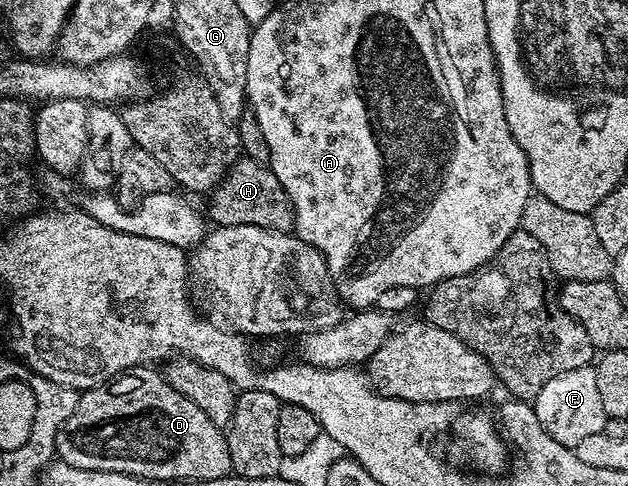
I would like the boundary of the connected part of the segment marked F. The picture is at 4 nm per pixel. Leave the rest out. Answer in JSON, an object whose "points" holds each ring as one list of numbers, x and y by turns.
{"points":[[592,365,577,367,574,371,566,371,562,375,550,379,542,391,538,391,534,408,538,415,538,423,558,443,575,447,582,443,582,439,589,435,598,435,605,432,606,423,610,418,607,411,602,407,602,399,598,396,598,379]]}

